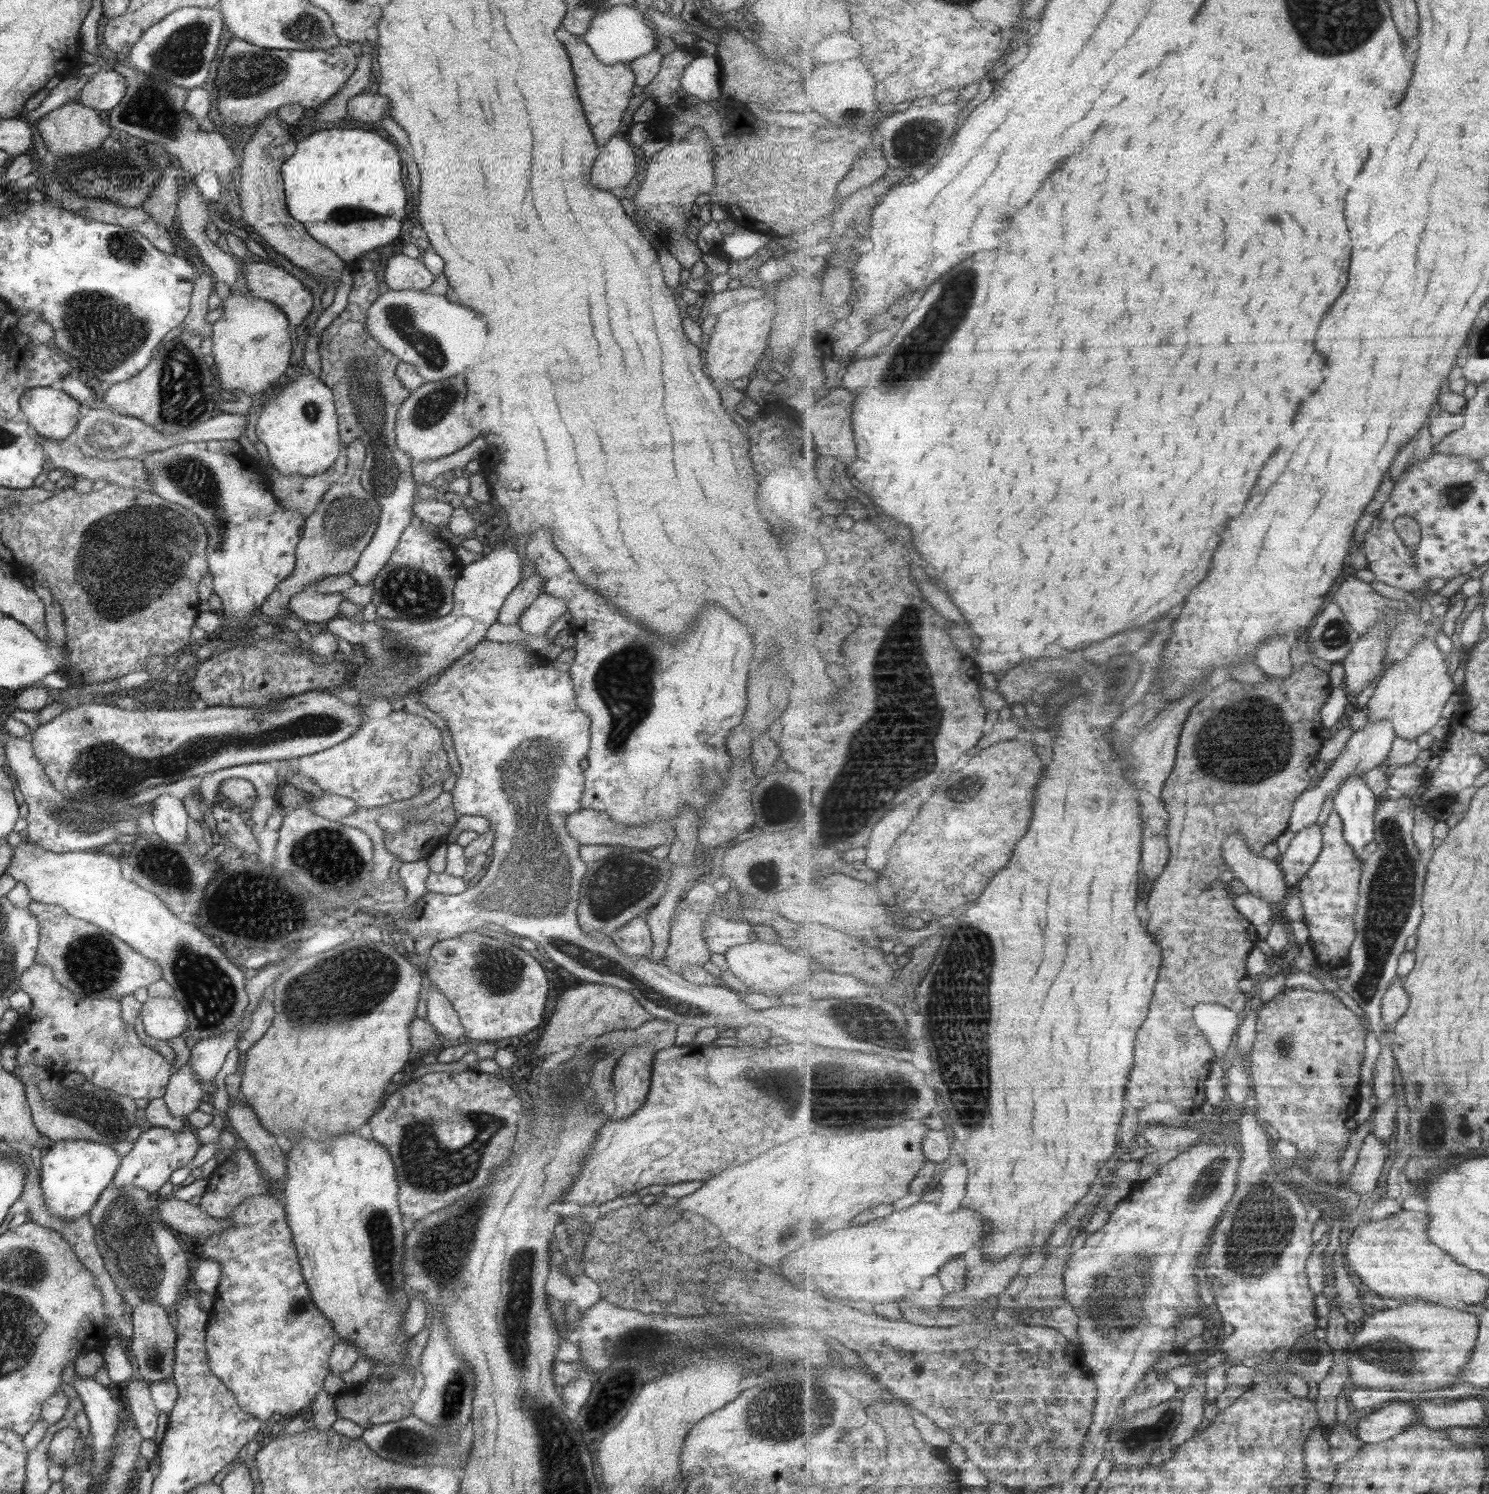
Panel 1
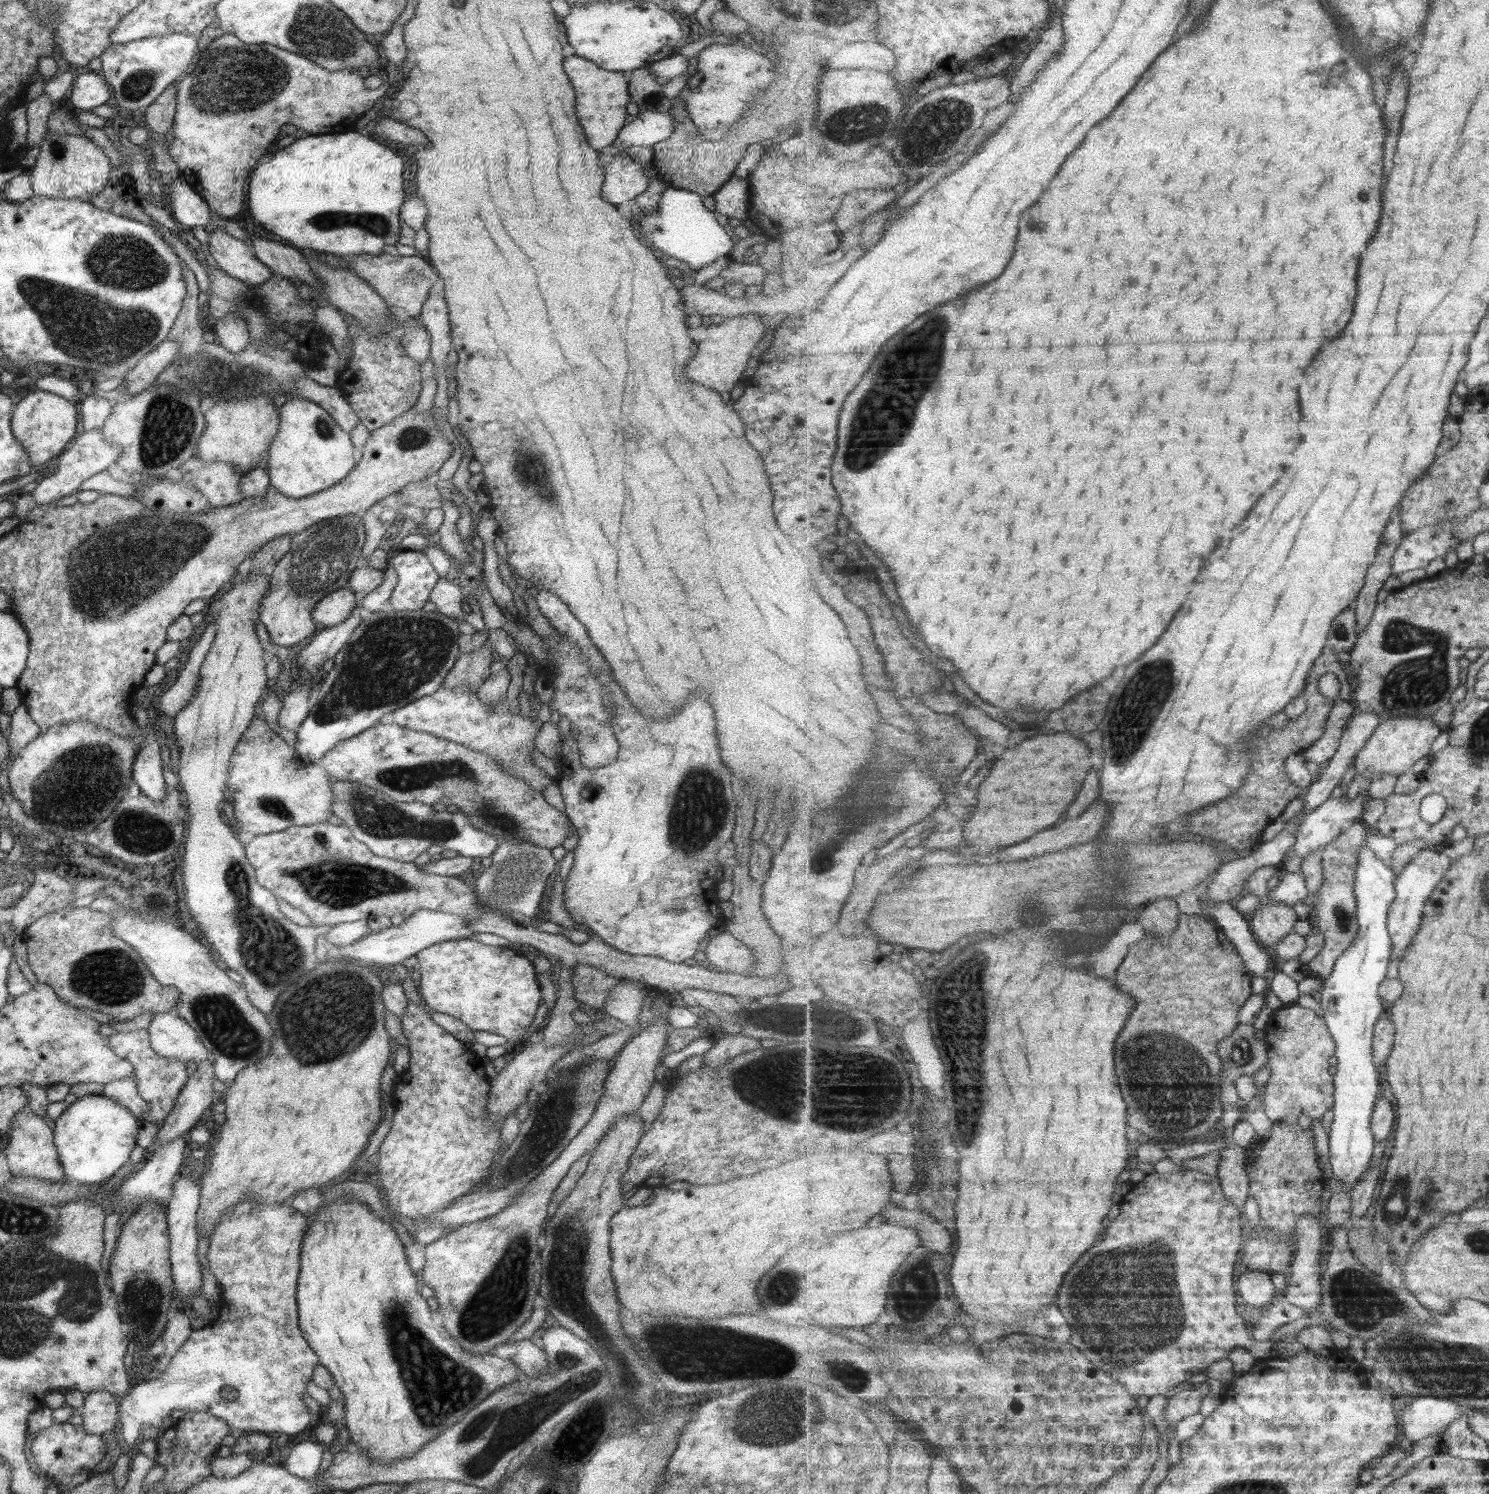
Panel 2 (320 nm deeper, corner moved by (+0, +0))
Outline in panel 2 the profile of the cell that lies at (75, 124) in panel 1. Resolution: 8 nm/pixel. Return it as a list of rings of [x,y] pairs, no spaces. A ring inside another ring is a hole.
[[[49,134],[42,139],[39,148],[35,164],[29,169],[34,195],[87,201],[96,192],[101,192],[109,180],[111,167],[108,158],[85,136]]]

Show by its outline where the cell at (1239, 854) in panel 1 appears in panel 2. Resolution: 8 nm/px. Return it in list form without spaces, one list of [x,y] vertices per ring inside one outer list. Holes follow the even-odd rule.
[[[1270,897],[1268,902],[1264,902],[1259,910],[1254,912],[1251,926],[1256,939],[1262,946],[1267,948],[1271,954],[1275,954],[1276,945],[1281,940],[1291,934],[1295,924],[1297,924],[1297,914],[1292,906],[1272,902]]]

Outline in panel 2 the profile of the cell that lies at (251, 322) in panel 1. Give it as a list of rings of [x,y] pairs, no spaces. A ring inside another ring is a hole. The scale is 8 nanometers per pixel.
[[[268,394],[253,398],[217,401],[204,413],[205,428],[201,433],[194,456],[204,464],[224,462],[244,475],[251,469],[264,466],[270,444],[279,428],[278,411]]]

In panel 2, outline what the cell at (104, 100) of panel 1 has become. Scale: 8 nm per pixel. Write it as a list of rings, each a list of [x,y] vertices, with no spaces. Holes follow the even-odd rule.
[[[91,70],[75,78],[66,96],[79,114],[111,102],[110,88],[99,73]]]

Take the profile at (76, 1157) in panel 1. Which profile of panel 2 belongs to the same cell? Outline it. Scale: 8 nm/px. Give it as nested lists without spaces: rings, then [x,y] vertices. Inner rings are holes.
[[[84,1095],[75,1099],[55,1119],[53,1142],[66,1178],[83,1185],[97,1185],[128,1161],[129,1152],[135,1148],[139,1127],[130,1110],[120,1102],[105,1095]]]

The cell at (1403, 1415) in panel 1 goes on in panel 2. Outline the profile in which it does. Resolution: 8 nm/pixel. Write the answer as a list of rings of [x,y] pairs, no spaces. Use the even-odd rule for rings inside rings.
[[[1415,1397],[1411,1403],[1398,1406],[1402,1436],[1413,1441],[1429,1436],[1440,1436],[1462,1414],[1469,1414],[1467,1407],[1449,1399]]]

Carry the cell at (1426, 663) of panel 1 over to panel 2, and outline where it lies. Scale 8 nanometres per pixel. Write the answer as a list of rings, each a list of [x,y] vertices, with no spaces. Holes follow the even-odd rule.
[[[1397,716],[1395,719],[1387,719],[1379,722],[1379,727],[1372,734],[1363,751],[1357,755],[1355,762],[1356,774],[1363,770],[1371,770],[1371,773],[1389,773],[1400,775],[1407,773],[1421,758],[1431,758],[1431,746],[1435,738],[1441,734],[1441,728],[1432,720],[1427,718],[1413,718],[1413,716]]]

